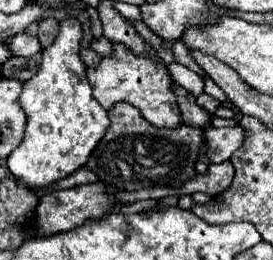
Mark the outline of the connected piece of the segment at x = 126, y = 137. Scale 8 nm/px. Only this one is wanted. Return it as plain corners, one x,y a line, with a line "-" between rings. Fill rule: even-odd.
127,102
115,104
113,110
109,110
109,118
111,126
87,162
87,168
93,170
101,182
121,190
141,190
149,186
179,188
183,182
195,176
197,150
203,142
201,128
191,128
185,124
177,126
175,130
155,128
145,122
139,110

